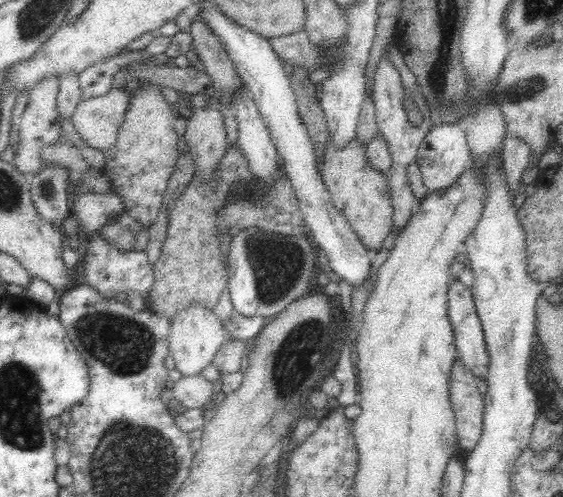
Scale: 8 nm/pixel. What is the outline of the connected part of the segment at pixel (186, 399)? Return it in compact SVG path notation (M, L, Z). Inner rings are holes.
M201 374L181 377L172 387L173 398L178 400L184 408L204 409L204 405L212 396L213 383L206 380Z

